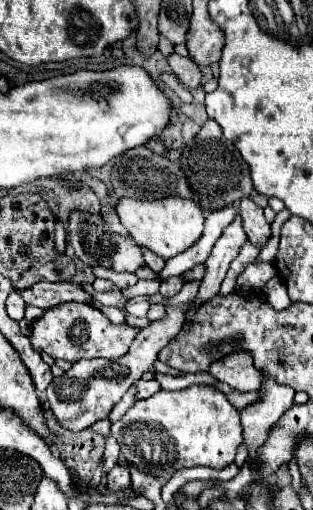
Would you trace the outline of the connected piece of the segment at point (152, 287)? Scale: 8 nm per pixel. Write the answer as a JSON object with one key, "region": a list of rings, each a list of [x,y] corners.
{"region":[[[138,281],[134,287],[124,289],[124,295],[130,299],[142,297],[142,295],[154,295],[154,293],[158,293],[158,285],[160,285],[160,281]]]}

